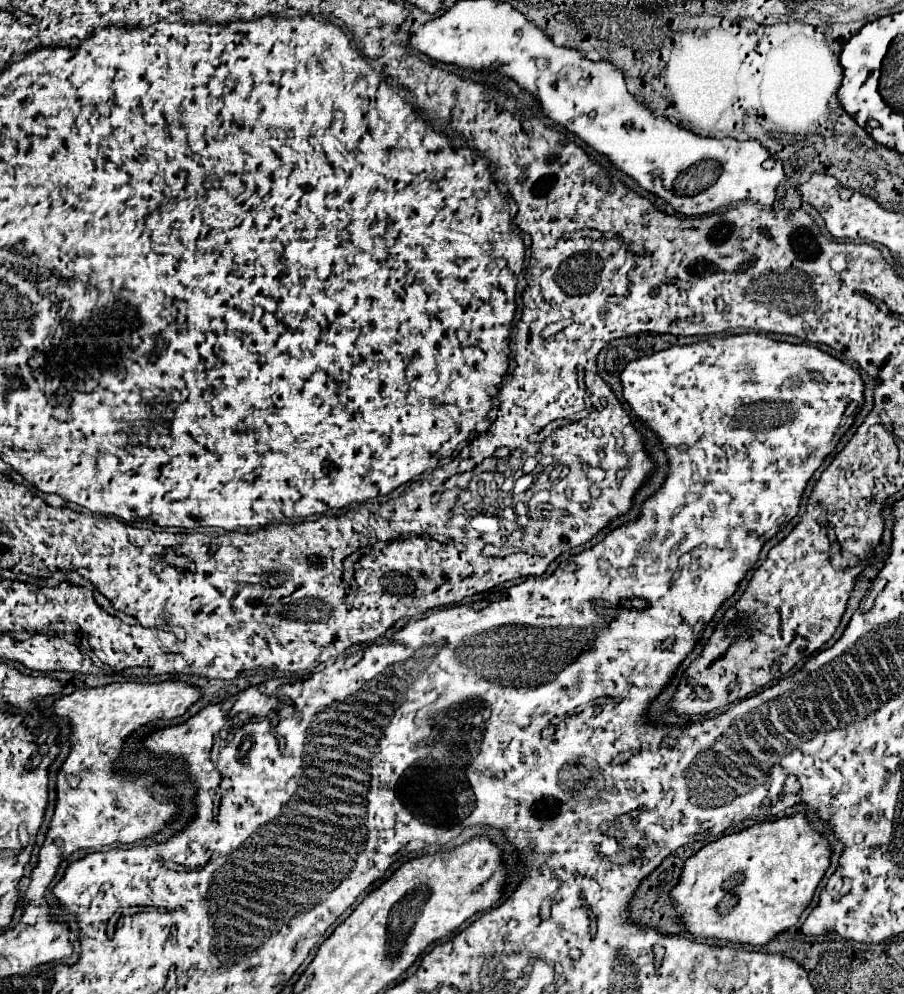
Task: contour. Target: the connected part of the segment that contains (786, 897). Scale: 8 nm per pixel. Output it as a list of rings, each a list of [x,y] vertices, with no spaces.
[[[795,814],[789,818],[749,826],[703,846],[685,862],[679,878],[681,882],[671,890],[669,896],[679,924],[683,924],[689,934],[703,940],[763,946],[779,932],[797,924],[801,912],[809,906],[825,870],[829,868],[829,856],[831,848],[827,840],[817,830],[813,830],[803,814]]]

